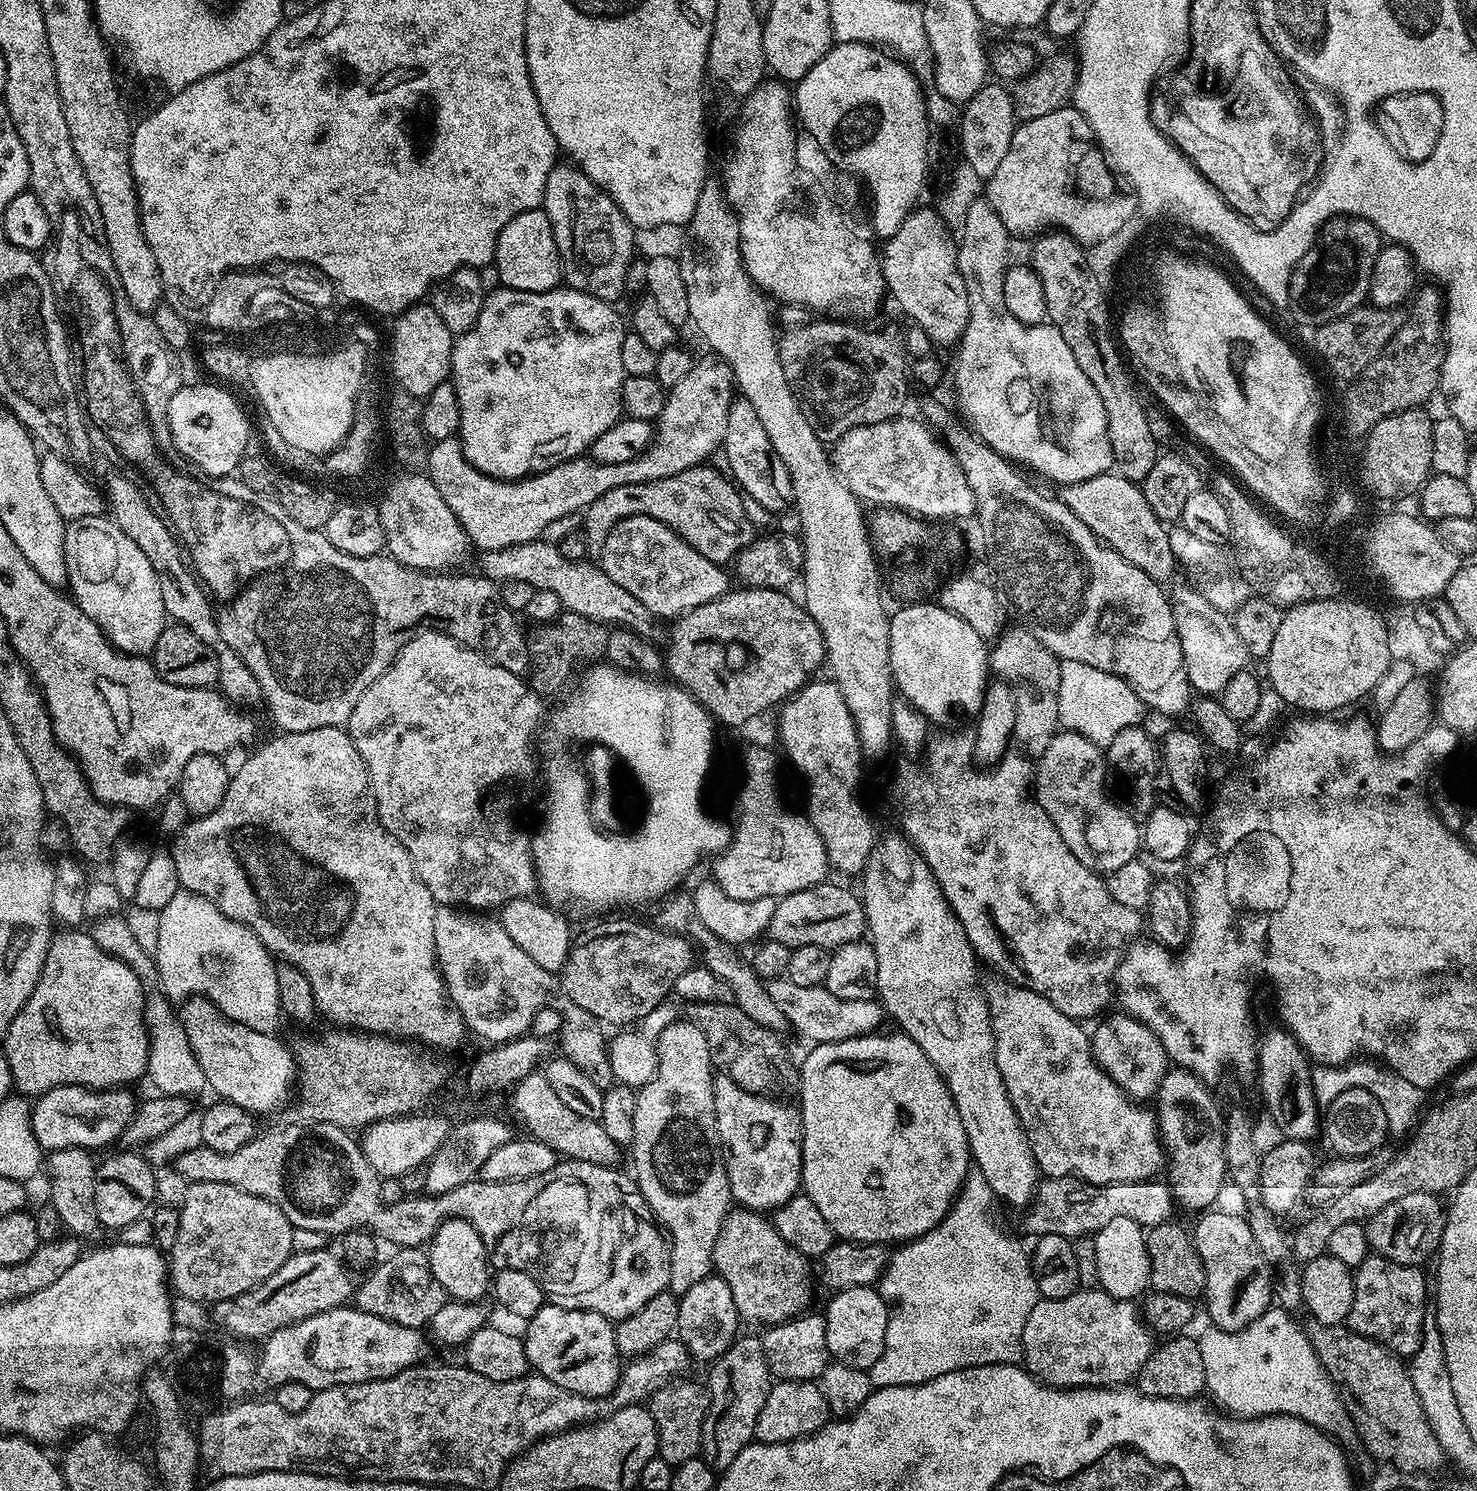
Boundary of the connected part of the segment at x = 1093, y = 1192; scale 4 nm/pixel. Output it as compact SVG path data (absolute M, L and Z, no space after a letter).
M1075 1176L1043 1179L1037 1185L1036 1203L1031 1209L1036 1233L1056 1233L1071 1240L1095 1234L1102 1226L1119 1216L1136 1221L1143 1228L1167 1223L1176 1203L1171 1188L1160 1180L1138 1183L1092 1184Z

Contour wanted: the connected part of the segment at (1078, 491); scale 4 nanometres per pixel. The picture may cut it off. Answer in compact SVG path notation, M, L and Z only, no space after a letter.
M1109 470L1080 483L1063 485L1058 495L1095 536L1132 565L1138 566L1156 583L1167 584L1175 578L1178 561L1173 553L1171 535L1165 523L1154 514L1135 481Z

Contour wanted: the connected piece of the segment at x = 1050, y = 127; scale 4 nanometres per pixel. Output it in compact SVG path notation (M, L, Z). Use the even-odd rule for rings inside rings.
M1065 106L1059 108L1056 111L1051 111L1050 114L1044 114L1041 118L1034 118L1025 120L1019 123L1013 132L1012 140L1010 142L1010 148L1008 148L1008 154L1006 158L1003 158L1002 163L996 168L994 175L987 179L986 191L984 196L988 199L989 203L993 206L998 213L1000 219L1003 222L1003 226L1007 229L1009 235L1016 236L1016 234L1022 234L1024 236L1037 235L1047 228L1061 228L1064 232L1069 234L1072 230L1072 152L1084 152L1084 128L1089 126L1089 122L1083 114L1078 111L1074 106Z

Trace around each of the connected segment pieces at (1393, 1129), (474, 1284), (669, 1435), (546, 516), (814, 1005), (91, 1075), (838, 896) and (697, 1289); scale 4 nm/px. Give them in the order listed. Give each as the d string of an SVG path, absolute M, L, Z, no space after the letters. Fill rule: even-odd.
M1358 1058L1342 1065L1320 1064L1311 1071L1310 1079L1317 1103L1322 1106L1331 1105L1332 1100L1342 1090L1348 1088L1370 1090L1374 1098L1378 1099L1378 1104L1382 1106L1385 1129L1390 1136L1402 1136L1404 1134L1406 1136L1415 1127L1419 1119L1422 1090L1414 1086L1412 1082L1406 1081L1406 1078L1402 1078L1401 1075L1398 1075L1387 1065L1375 1059ZM1392 1116L1400 1116L1400 1124L1392 1124Z
M447 1220L438 1226L426 1253L434 1278L445 1288L453 1301L480 1302L490 1288L490 1261L488 1251L469 1220ZM489 1272L489 1276L488 1276Z
M680 1378L665 1384L663 1388L652 1393L646 1404L648 1413L654 1418L658 1454L673 1466L697 1459L701 1455L704 1442L704 1419L708 1417L710 1411L709 1389L695 1384L692 1380L684 1379L688 1378Z
M697 359L690 374L667 393L660 419L654 424L652 447L636 460L597 464L591 458L577 458L523 480L496 480L470 463L464 447L453 435L431 445L427 469L430 479L436 483L438 494L442 494L442 502L450 506L454 518L458 518L469 541L479 551L502 550L539 540L554 519L579 513L606 494L606 490L614 490L614 486L666 478L675 472L695 468L712 458L708 456L721 451L726 438L726 418L734 399L734 383L727 362L711 359Z
M773 978L766 984L770 998L782 1010L785 1021L793 1024L806 1039L816 1044L829 1044L832 1040L845 1040L877 1031L886 1020L886 1013L875 999L843 1000L830 994L827 986L798 986L787 978Z
M60 930L53 935L52 941L48 944L48 953L44 959L44 965L40 971L40 977L36 983L36 989L30 994L28 1001L22 1006L22 1010L10 1022L8 1032L2 1038L2 1054L12 1071L12 1083L15 1091L20 1094L27 1094L35 1098L41 1092L48 1092L60 1084L80 1084L83 1088L99 1090L102 1088L119 1088L121 1086L132 1086L139 1076L145 1075L148 1066L148 1025L144 1019L146 1007L146 995L140 975L126 962L122 962L117 956L112 956L94 938L84 930Z
M825 882L813 888L798 890L776 900L774 918L770 918L766 929L767 939L782 942L793 949L798 946L822 946L835 950L841 944L853 944L866 932L864 906L859 895L840 884Z
M718 1275L706 1276L700 1282L694 1282L694 1286L683 1289L679 1302L676 1332L680 1343L687 1348L689 1357L715 1361L738 1338L738 1313L730 1286L726 1286L724 1279Z

